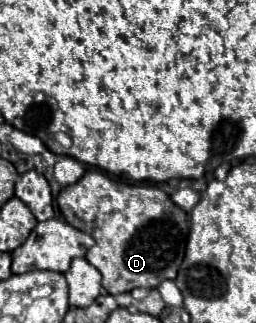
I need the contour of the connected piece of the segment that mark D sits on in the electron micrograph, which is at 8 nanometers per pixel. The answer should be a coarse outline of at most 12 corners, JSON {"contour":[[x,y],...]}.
{"contour":[[90,169],[56,203],[110,295],[176,279],[188,215]]}

